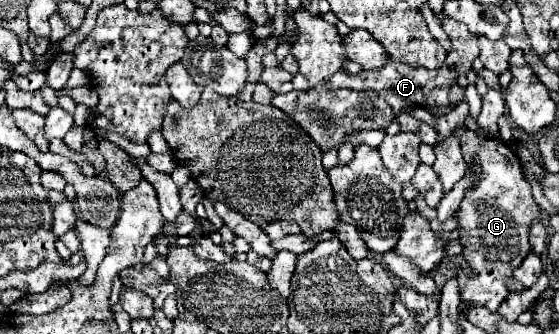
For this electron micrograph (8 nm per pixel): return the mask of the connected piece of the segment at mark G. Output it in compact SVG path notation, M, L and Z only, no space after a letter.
M464 125L456 127L452 135L460 139L462 155L468 169L472 169L474 165L480 167L478 183L466 191L458 211L454 213L458 221L458 241L464 247L462 257L474 273L472 277L468 277L462 267L458 267L462 299L460 309L482 305L490 311L496 311L510 293L506 283L512 279L514 269L518 269L530 253L530 227L534 221L542 221L542 209L534 201L532 189L524 179L520 159L508 143L504 143L502 139L480 137Z

